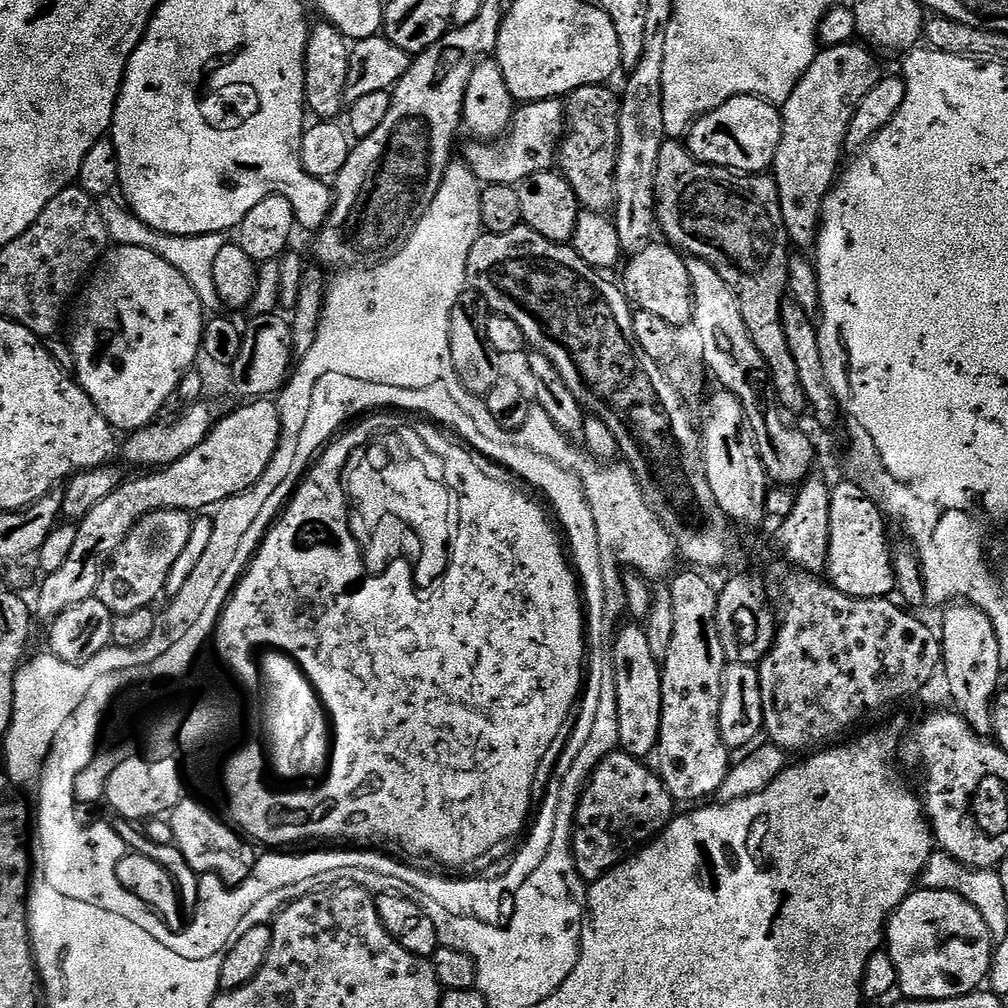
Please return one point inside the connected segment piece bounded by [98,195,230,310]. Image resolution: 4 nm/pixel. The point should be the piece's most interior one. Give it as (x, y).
(193, 256)

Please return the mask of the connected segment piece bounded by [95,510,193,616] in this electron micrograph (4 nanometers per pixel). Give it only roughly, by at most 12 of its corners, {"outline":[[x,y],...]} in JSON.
{"outline":[[182,510],[143,516],[96,587],[113,616],[152,608],[190,539]]}

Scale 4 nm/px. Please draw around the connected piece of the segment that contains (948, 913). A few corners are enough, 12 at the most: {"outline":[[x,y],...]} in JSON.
{"outline":[[913,890],[886,925],[901,997],[989,979],[994,941],[958,894]]}

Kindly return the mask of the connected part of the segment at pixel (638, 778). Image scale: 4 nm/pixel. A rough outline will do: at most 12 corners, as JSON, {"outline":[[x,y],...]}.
{"outline":[[615,750],[584,785],[572,856],[605,876],[672,821],[672,795]]}

